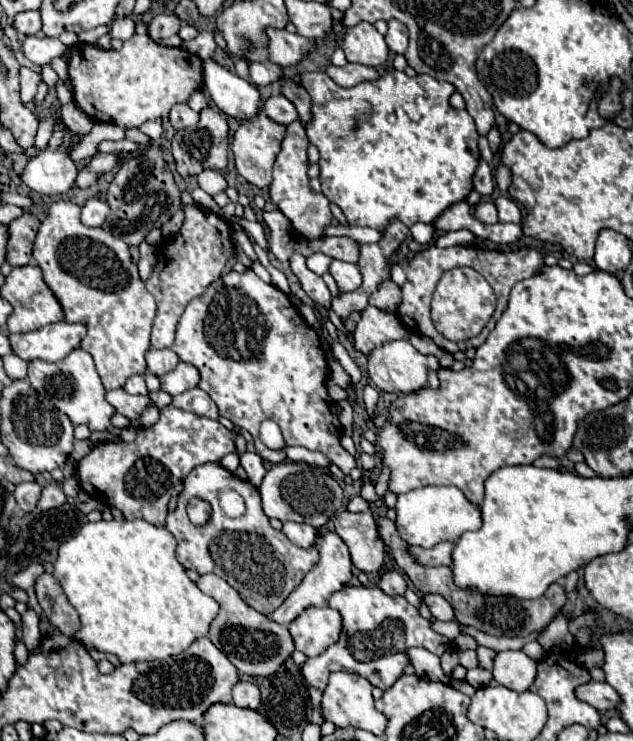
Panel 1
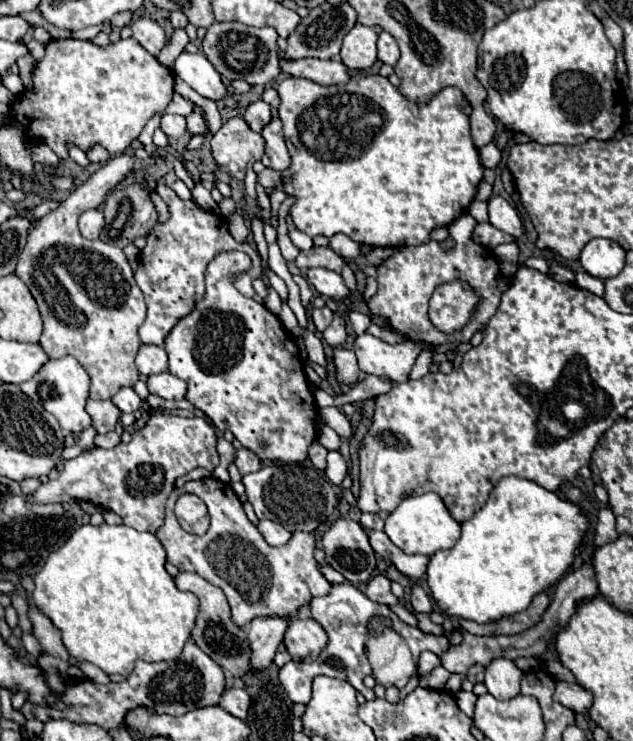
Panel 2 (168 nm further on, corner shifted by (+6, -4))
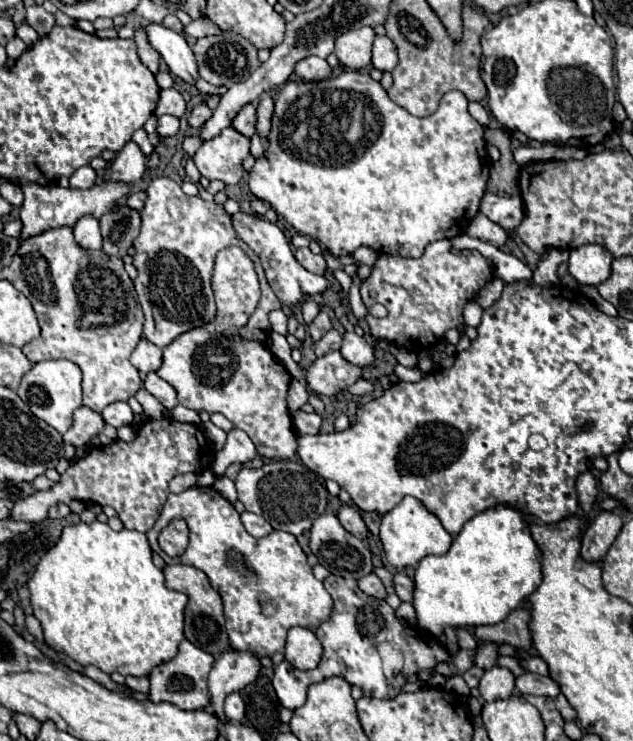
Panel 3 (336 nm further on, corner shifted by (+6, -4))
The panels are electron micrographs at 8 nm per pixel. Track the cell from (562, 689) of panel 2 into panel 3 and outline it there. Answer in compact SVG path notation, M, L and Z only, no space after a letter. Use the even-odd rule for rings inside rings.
M526 672L520 678L516 678L516 690L520 694L538 694L548 698L556 698L560 694L560 686L552 678L544 678L532 672Z

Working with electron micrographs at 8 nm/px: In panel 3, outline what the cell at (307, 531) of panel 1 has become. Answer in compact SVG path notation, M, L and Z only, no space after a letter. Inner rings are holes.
M252 512L242 514L242 524L248 530L248 534L252 534L254 538L264 538L264 536L268 536L272 532L272 526L262 516L252 514Z

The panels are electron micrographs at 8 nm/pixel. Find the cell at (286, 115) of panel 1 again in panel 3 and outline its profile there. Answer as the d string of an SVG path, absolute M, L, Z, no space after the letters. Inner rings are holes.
M254 104L244 106L244 108L238 112L238 116L234 118L234 122L232 122L232 126L234 126L238 132L242 132L244 136L248 136L248 138L252 138L252 136L256 134L254 124L256 124L256 106L254 106Z

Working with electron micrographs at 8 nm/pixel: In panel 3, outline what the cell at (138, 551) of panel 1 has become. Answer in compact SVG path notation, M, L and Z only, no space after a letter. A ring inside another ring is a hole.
M94 520L92 524L80 522L80 524L74 524L74 526L68 526L62 532L58 544L54 548L50 548L50 552L46 552L46 556L42 556L42 560L38 562L38 568L36 568L34 576L30 578L30 582L28 582L28 590L30 590L30 604L32 604L32 610L34 610L34 616L42 624L44 640L52 648L62 650L74 662L78 662L82 666L92 664L92 666L100 668L106 674L118 672L122 676L146 676L150 672L150 668L154 668L154 666L158 666L158 664L162 664L166 660L172 660L176 656L176 652L178 652L178 644L184 640L184 608L188 604L188 596L182 594L182 592L174 592L174 590L166 588L162 570L156 568L154 562L152 562L152 550L150 550L146 534L136 532L136 530L122 528L120 532L114 532L108 524L102 524L98 520Z

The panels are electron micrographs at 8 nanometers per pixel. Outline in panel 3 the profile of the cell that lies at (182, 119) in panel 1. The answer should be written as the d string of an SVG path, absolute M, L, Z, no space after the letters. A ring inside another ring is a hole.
M160 116L158 118L158 134L162 138L176 136L178 130L180 130L180 120L176 116Z

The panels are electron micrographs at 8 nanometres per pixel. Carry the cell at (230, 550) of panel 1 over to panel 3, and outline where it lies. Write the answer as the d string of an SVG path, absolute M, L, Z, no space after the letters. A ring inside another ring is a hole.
M192 486L180 494L170 494L158 522L146 536L150 548L160 554L166 564L188 564L208 576L212 588L222 596L226 632L234 650L252 650L258 656L272 656L284 650L288 628L302 626L314 630L314 626L328 620L332 612L332 598L324 584L314 578L296 536L282 530L274 530L262 540L250 536L236 508L212 486ZM176 518L188 524L190 542L182 556L170 558L160 550L158 534ZM262 596L274 606L274 614L264 614Z

